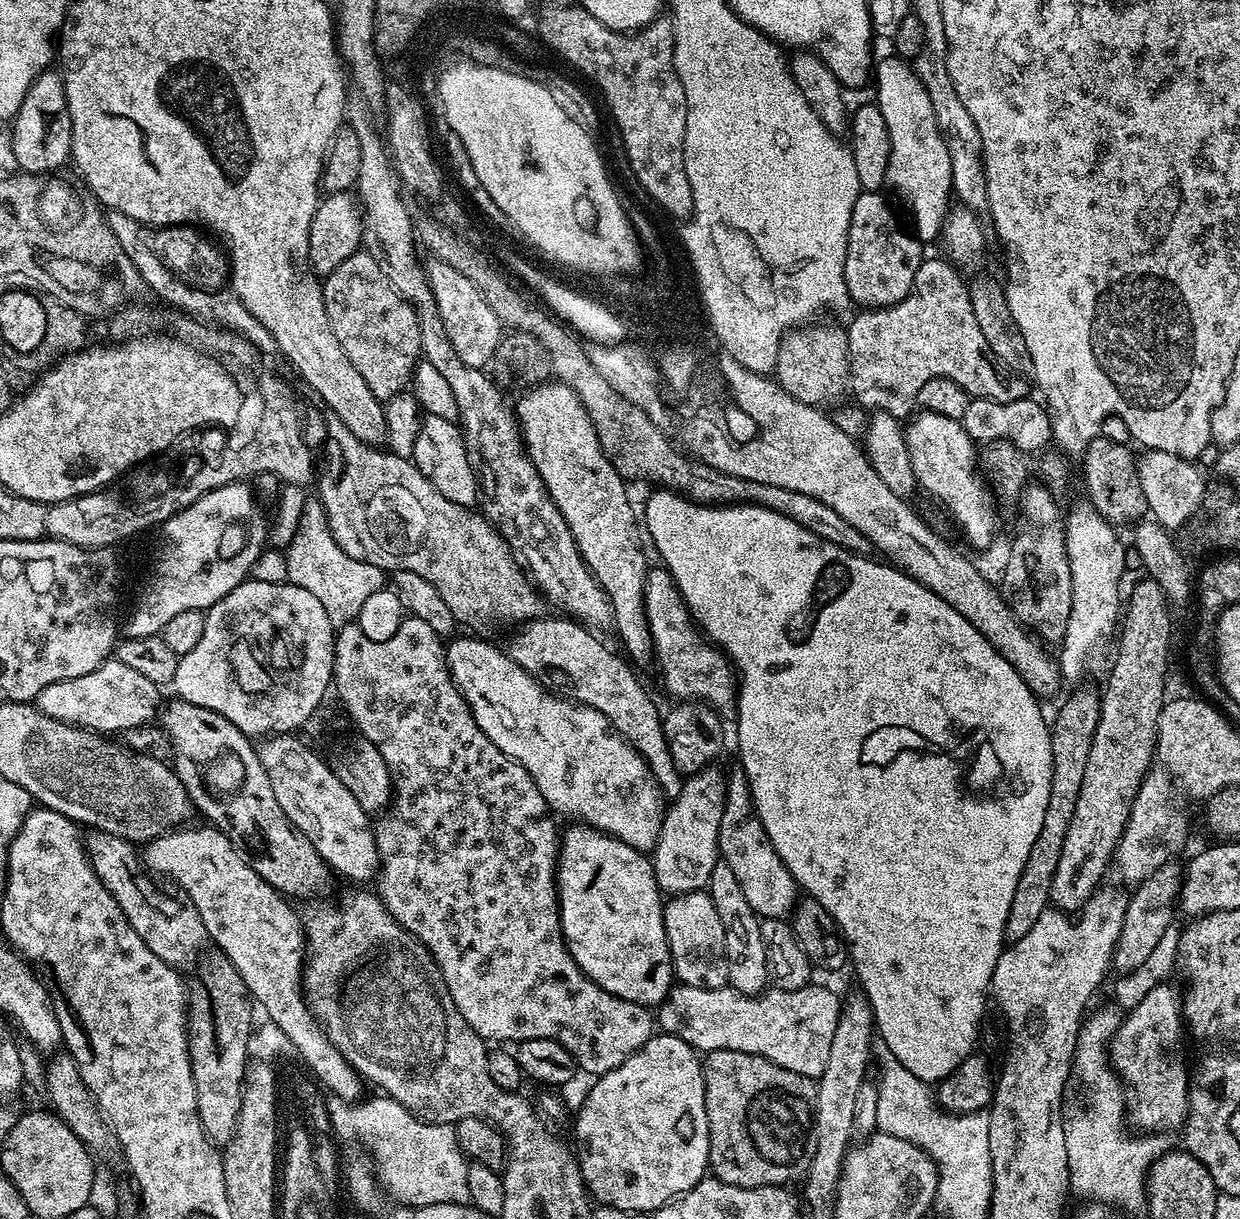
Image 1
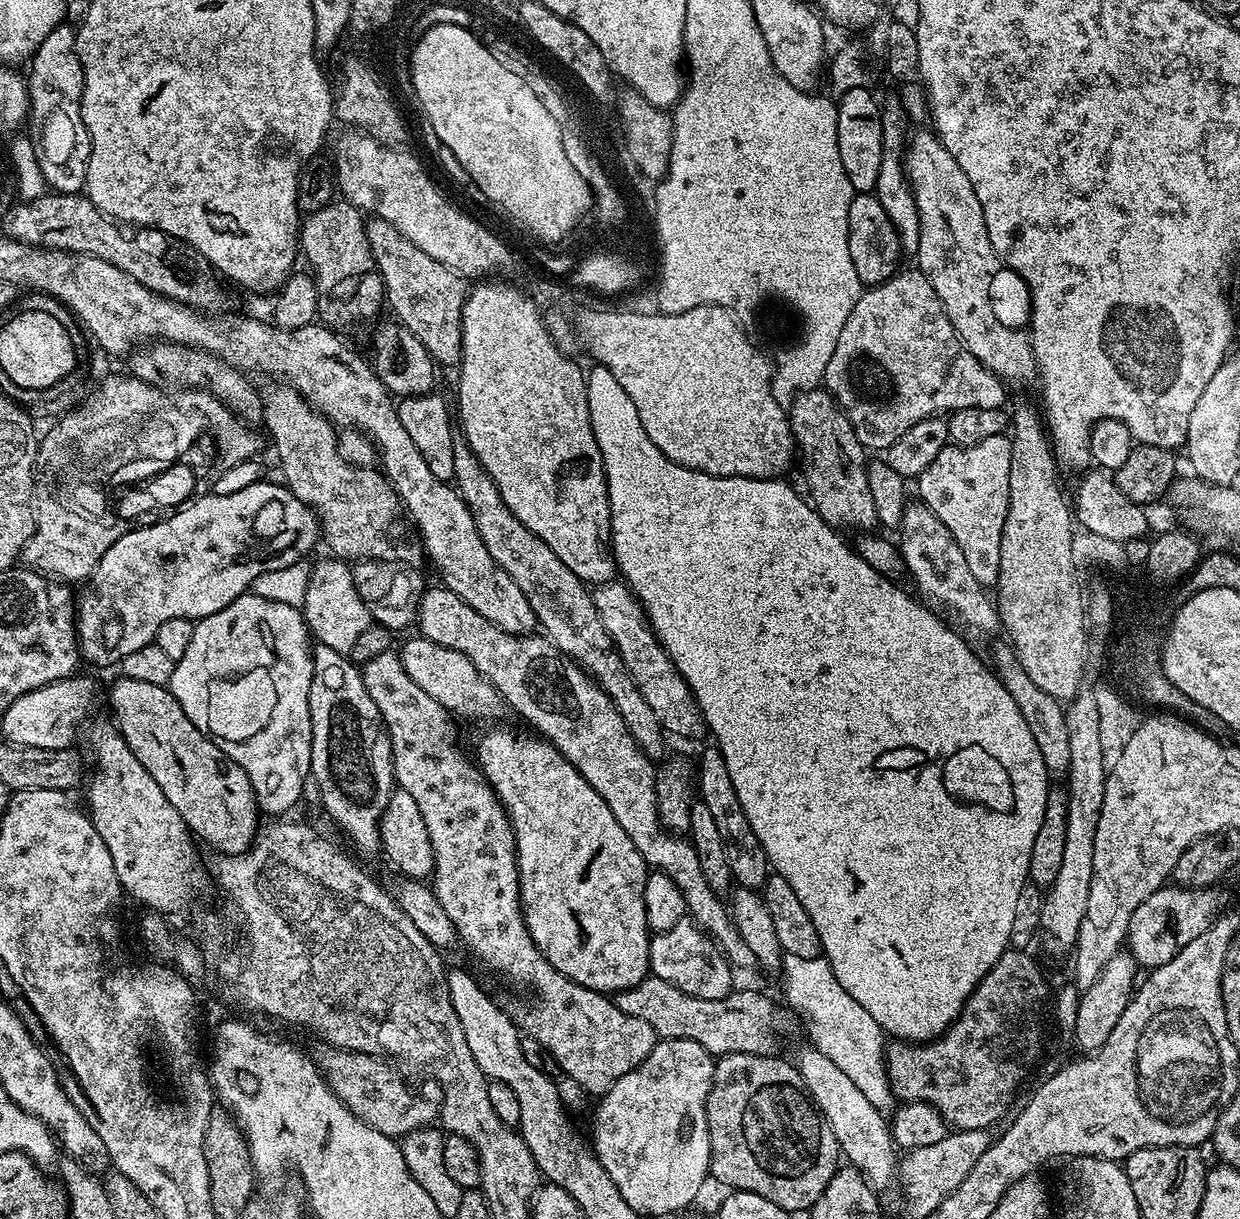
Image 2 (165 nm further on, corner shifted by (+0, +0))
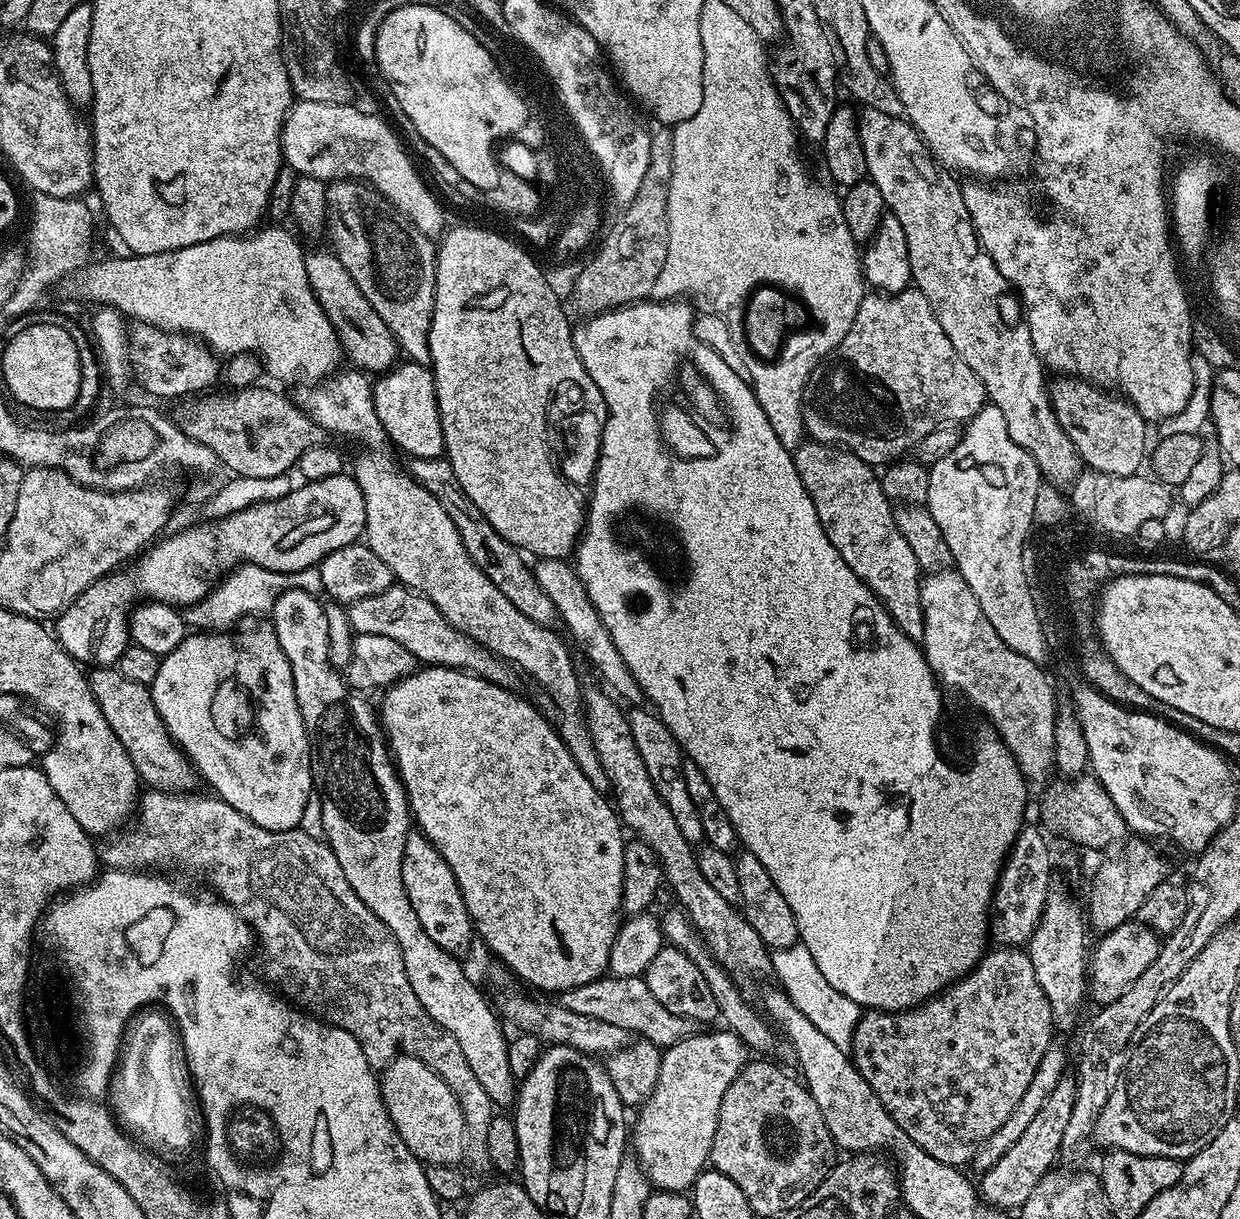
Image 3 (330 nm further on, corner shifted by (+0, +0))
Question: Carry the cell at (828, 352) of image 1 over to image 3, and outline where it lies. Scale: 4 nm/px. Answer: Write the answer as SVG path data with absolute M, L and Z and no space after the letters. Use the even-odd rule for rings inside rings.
M811 438L805 439L794 453L798 478L802 478L802 486L806 486L806 494L810 494L810 502L814 502L814 510L818 510L818 522L822 530L826 530L826 538L842 554L842 562L858 574L858 578L875 594L884 609L911 640L919 641L924 634L924 615L922 614L922 598L920 582L922 573L918 566L918 558L914 558L914 550L910 550L906 538L902 538L902 530L898 530L893 505L880 488L880 477L873 465L862 462L854 453L834 444L823 444Z

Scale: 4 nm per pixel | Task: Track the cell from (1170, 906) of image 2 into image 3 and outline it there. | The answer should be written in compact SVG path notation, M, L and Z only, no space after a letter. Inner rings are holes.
M1129 922L1118 926L1114 930L1103 933L1099 937L1096 949L1091 949L1088 960L1088 972L1086 975L1086 992L1092 995L1092 1000L1096 1006L1103 1006L1114 1002L1122 995L1128 987L1154 962L1162 943L1161 937L1155 932L1144 927L1139 922Z

